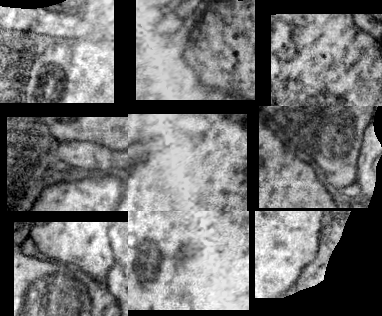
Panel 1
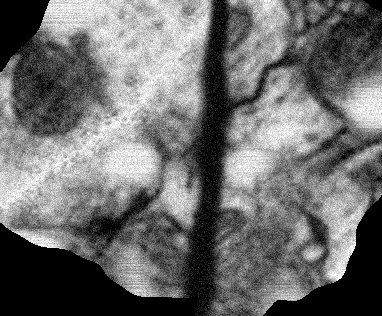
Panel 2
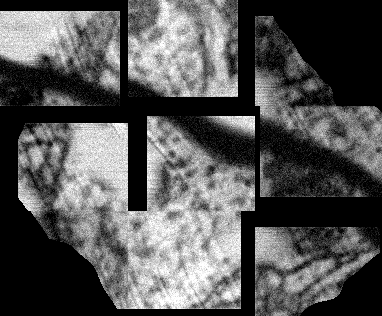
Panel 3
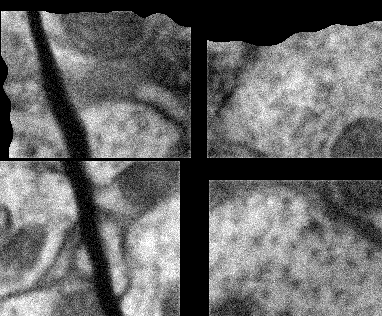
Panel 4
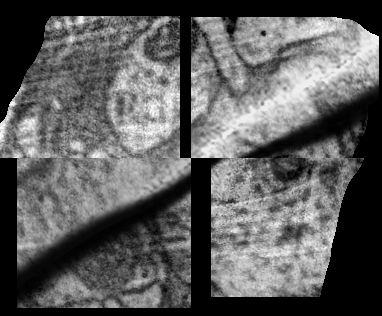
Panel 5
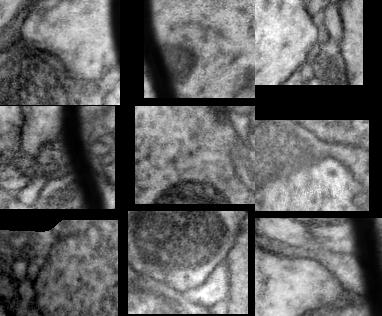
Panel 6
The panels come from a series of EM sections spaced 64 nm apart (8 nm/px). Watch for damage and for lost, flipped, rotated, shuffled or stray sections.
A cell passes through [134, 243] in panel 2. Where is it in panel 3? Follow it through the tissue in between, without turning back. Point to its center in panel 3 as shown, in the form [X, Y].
[285, 97]

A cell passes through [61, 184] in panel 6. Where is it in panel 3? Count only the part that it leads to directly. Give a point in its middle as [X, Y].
[153, 46]

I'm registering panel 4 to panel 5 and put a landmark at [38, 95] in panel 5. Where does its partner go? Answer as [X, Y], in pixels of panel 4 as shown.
[171, 35]

